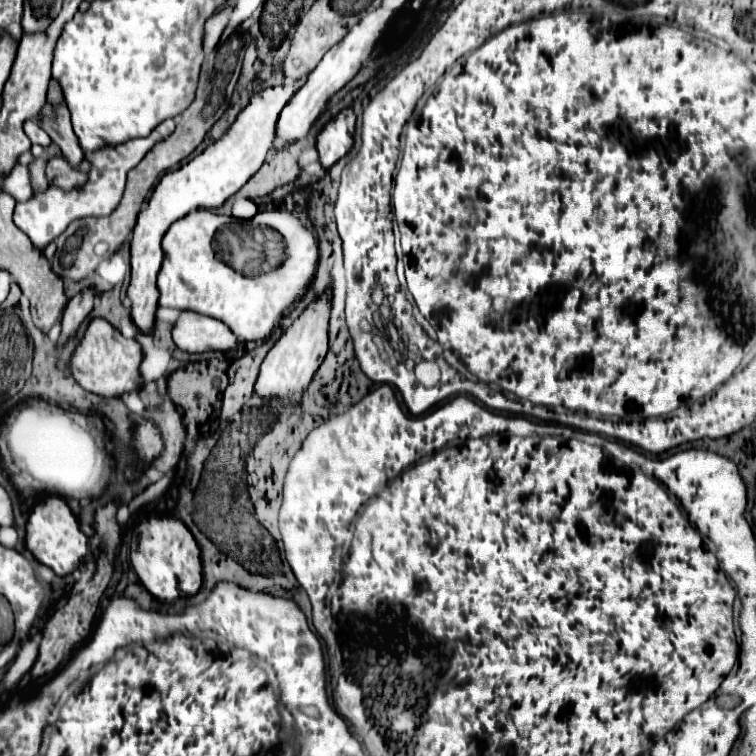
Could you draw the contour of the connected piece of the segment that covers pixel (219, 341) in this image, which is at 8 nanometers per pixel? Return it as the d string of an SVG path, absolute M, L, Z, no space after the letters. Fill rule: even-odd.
M182 311L180 319L174 323L172 337L178 349L188 353L204 353L204 351L234 351L238 349L238 337L218 319Z

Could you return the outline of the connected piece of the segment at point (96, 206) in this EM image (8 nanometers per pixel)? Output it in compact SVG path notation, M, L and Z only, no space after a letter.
M166 119L148 137L132 139L132 141L126 141L126 143L120 143L114 147L104 147L96 153L86 153L86 159L92 163L92 171L90 171L88 183L82 187L82 191L74 189L72 193L66 193L58 187L48 187L42 195L34 195L26 203L16 203L16 209L14 209L16 227L28 235L34 249L44 251L44 247L48 243L52 243L74 219L82 219L88 215L98 217L98 215L112 213L122 197L126 173L142 161L144 153L148 153L148 149L152 149L152 145L164 141L164 137L168 137L168 133L172 133L174 127L176 127L174 119Z

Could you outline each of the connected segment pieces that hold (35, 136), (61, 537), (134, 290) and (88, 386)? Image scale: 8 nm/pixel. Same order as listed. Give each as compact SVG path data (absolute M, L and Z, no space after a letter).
M26 121L24 123L24 131L28 133L28 137L30 137L32 143L46 143L46 145L52 143L50 137L48 137L48 133L42 127L38 127L34 121Z
M48 497L30 513L26 523L26 547L42 565L54 569L56 575L66 577L72 571L76 571L82 563L86 563L92 557L88 545L90 539L82 533L76 517L72 515L68 503L62 497Z
M298 83L284 87L270 87L262 93L256 93L246 109L240 111L238 119L232 127L204 149L204 153L196 155L192 161L182 165L176 171L166 173L156 185L148 205L140 211L138 223L134 227L134 235L130 242L131 279L128 297L132 301L132 319L140 331L150 333L154 325L154 313L158 307L158 289L156 275L162 265L162 237L170 229L170 225L182 217L186 217L194 209L218 209L224 205L228 197L240 191L246 181L262 167L266 153L272 147L276 121L288 99L296 93Z
M94 319L88 329L84 339L80 341L70 369L74 379L90 393L100 395L100 397L122 397L132 391L140 391L144 387L144 379L140 375L140 365L142 365L144 353L138 341L126 339L116 331L108 321L104 319Z

